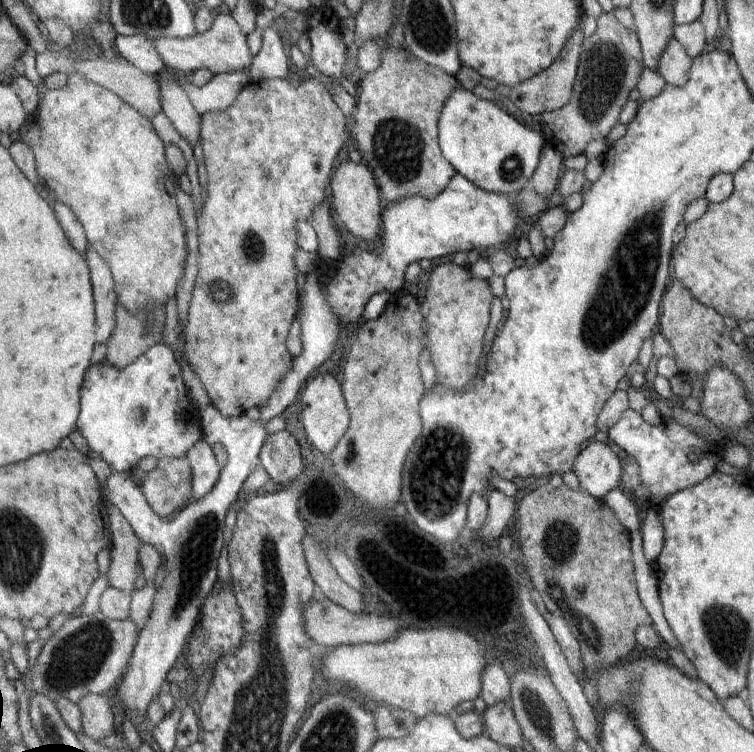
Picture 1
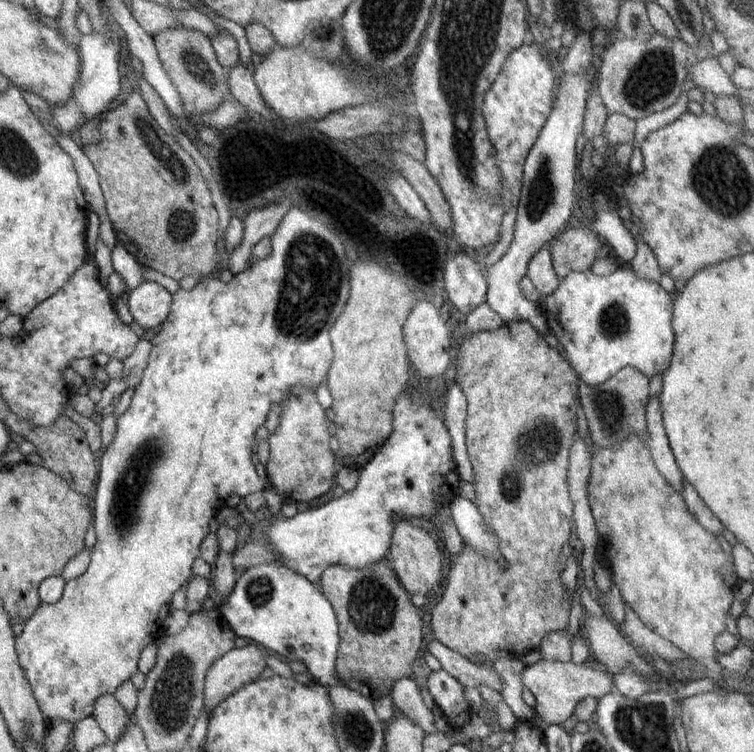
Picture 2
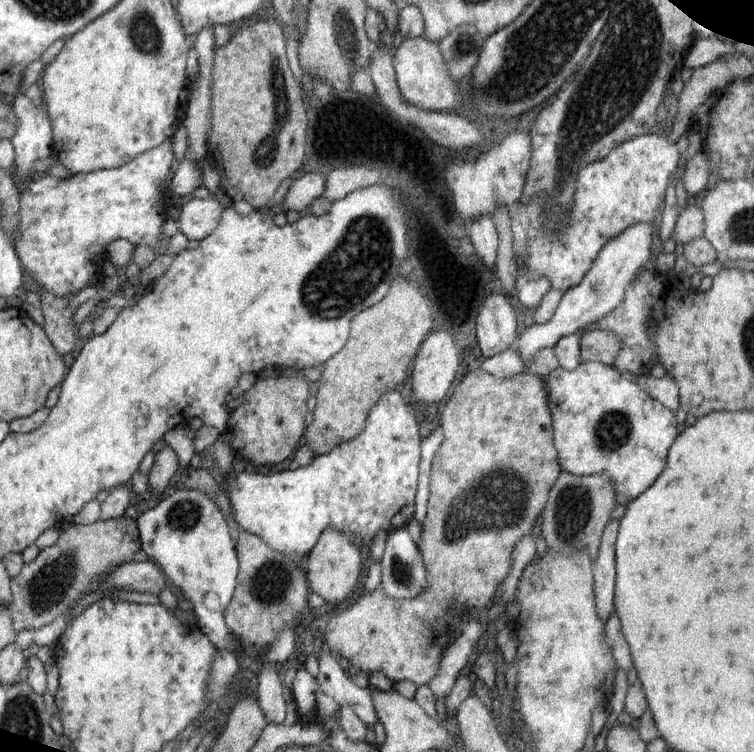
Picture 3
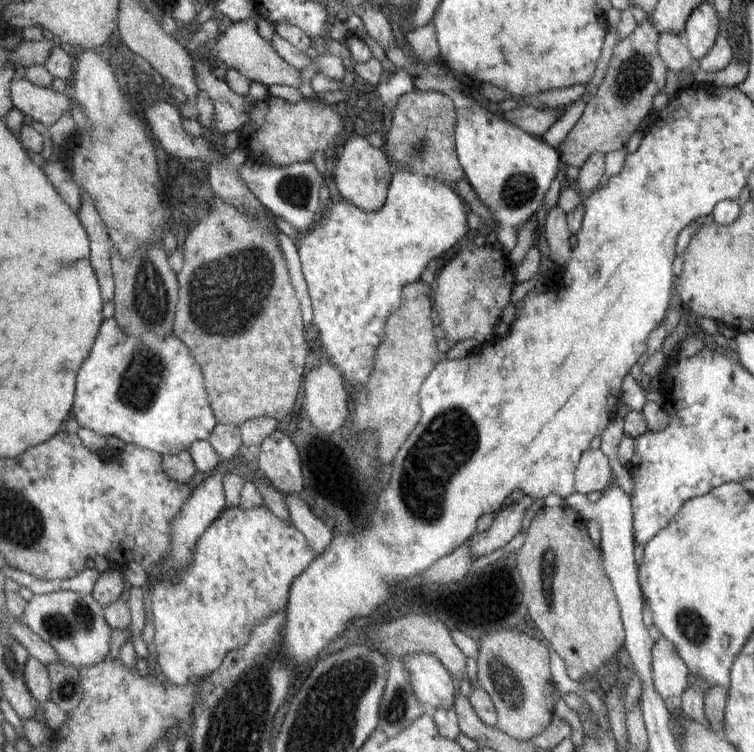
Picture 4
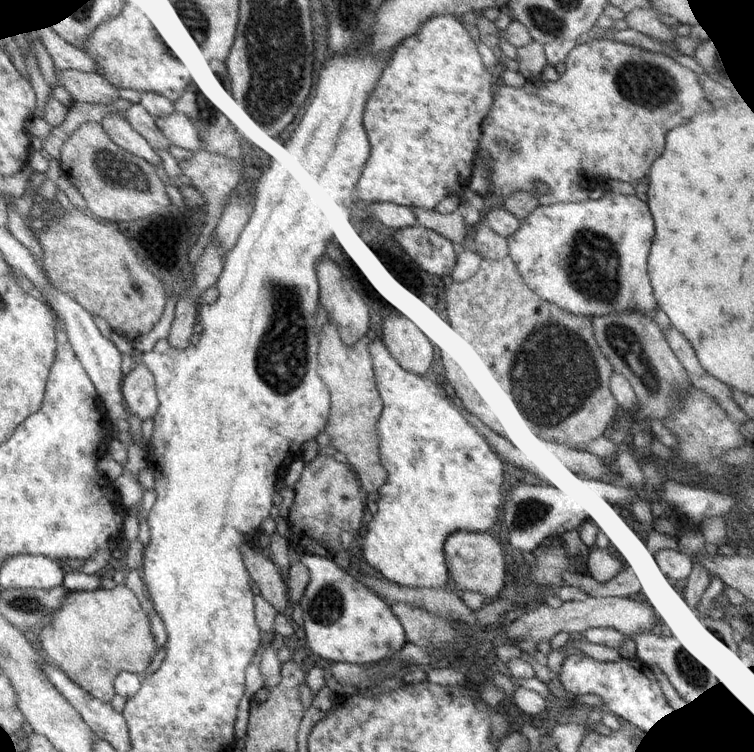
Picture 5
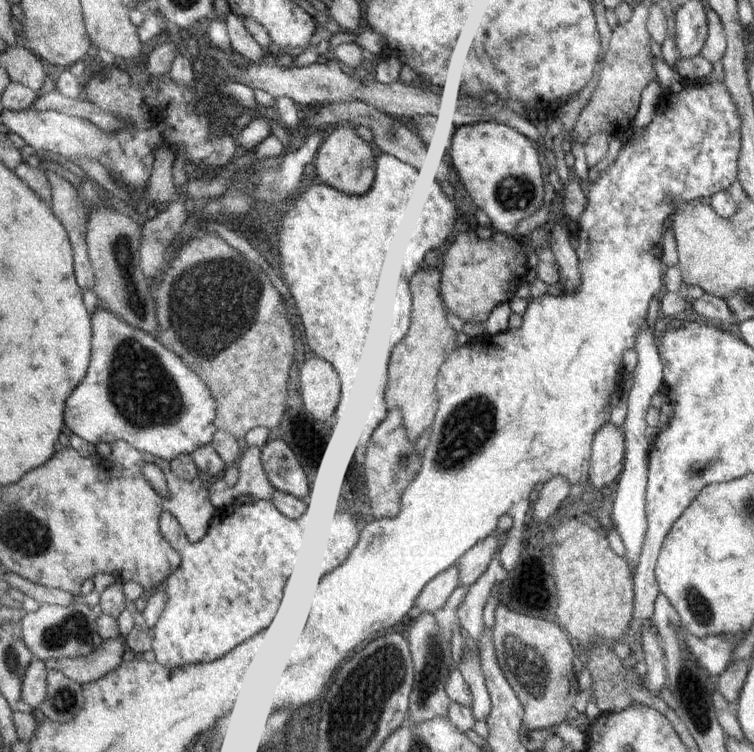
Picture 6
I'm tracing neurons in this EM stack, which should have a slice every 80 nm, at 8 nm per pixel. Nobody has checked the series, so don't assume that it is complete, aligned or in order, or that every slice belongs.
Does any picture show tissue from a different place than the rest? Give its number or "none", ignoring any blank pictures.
none

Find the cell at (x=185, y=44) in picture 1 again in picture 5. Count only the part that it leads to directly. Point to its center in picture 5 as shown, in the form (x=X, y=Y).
(x=628, y=615)

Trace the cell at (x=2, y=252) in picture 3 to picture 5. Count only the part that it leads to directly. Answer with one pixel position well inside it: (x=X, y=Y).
(x=41, y=571)

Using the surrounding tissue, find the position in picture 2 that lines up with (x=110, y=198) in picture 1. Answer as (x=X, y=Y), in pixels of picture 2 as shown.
(x=657, y=532)

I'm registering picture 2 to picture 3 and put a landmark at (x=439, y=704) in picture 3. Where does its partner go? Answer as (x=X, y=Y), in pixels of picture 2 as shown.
(x=571, y=648)

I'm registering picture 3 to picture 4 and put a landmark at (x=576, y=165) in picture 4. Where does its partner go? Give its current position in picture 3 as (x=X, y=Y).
(x=125, y=519)

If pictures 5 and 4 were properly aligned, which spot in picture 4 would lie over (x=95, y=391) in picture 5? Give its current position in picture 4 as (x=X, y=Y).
(x=631, y=489)

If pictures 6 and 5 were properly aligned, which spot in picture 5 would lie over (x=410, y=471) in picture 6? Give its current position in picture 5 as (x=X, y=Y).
(x=317, y=306)

